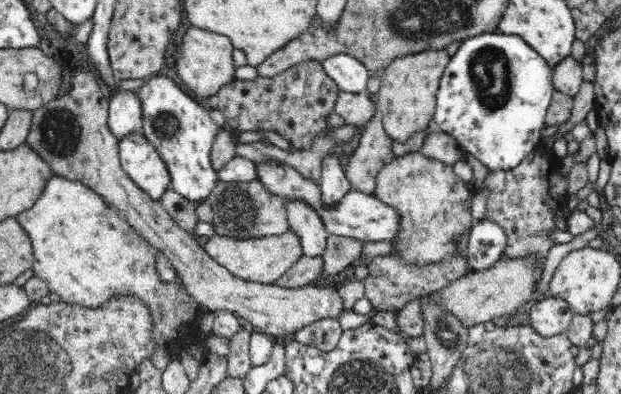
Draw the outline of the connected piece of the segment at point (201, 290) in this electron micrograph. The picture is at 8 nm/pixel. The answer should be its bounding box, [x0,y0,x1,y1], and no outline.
[25,66,343,338]

